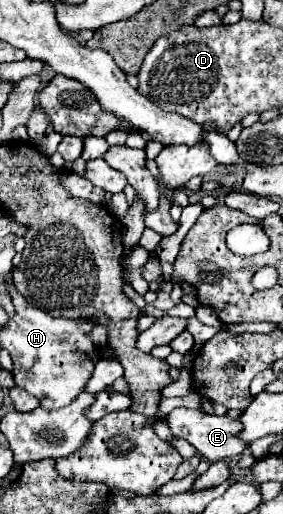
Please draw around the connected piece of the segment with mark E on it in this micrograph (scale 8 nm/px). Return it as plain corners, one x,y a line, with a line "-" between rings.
176,408
168,414
168,426
174,432
176,438
188,440
204,458
210,462
218,462
224,458
234,458
240,456
246,448
246,442
240,438
242,432
242,422
232,420
228,416
214,416
206,414
202,410
188,410
188,408

